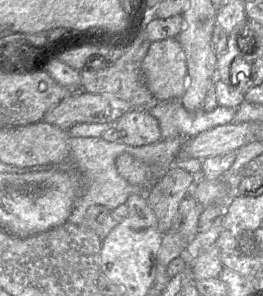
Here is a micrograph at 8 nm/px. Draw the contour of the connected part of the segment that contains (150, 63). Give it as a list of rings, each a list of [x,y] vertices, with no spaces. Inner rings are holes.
[[[177,38],[151,42],[142,71],[148,89],[159,101],[180,99],[187,89],[186,56]]]

